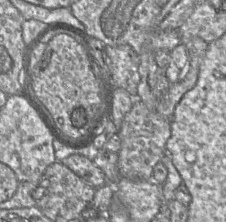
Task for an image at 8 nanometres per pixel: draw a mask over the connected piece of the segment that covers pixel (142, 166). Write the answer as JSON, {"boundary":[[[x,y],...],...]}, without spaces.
{"boundary":[[[199,37],[182,40],[181,43],[185,44],[190,60],[190,68],[185,78],[176,83],[170,83],[168,92],[158,100],[156,109],[150,109],[138,96],[134,97],[135,102],[131,110],[125,115],[117,131],[121,142],[121,148],[118,152],[118,165],[120,177],[122,178],[133,181],[153,180],[154,166],[167,154],[166,143],[171,136],[171,121],[175,107],[183,95],[195,86],[201,61],[209,46],[209,43]]]}

